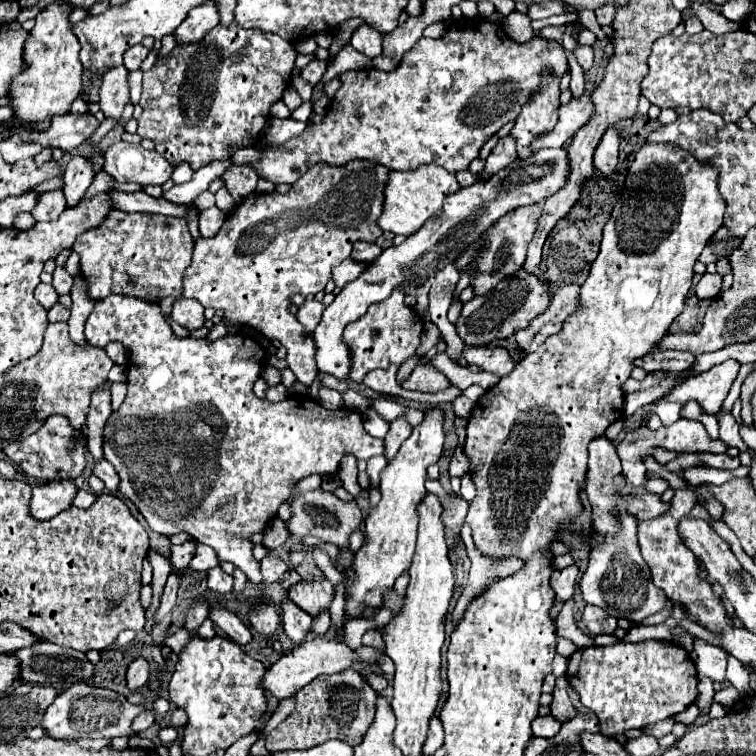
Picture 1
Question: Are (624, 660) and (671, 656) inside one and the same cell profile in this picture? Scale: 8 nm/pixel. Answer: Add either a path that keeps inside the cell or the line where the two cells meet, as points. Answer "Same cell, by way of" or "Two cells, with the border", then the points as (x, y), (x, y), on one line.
Same cell, by way of (629, 663), (642, 650)

